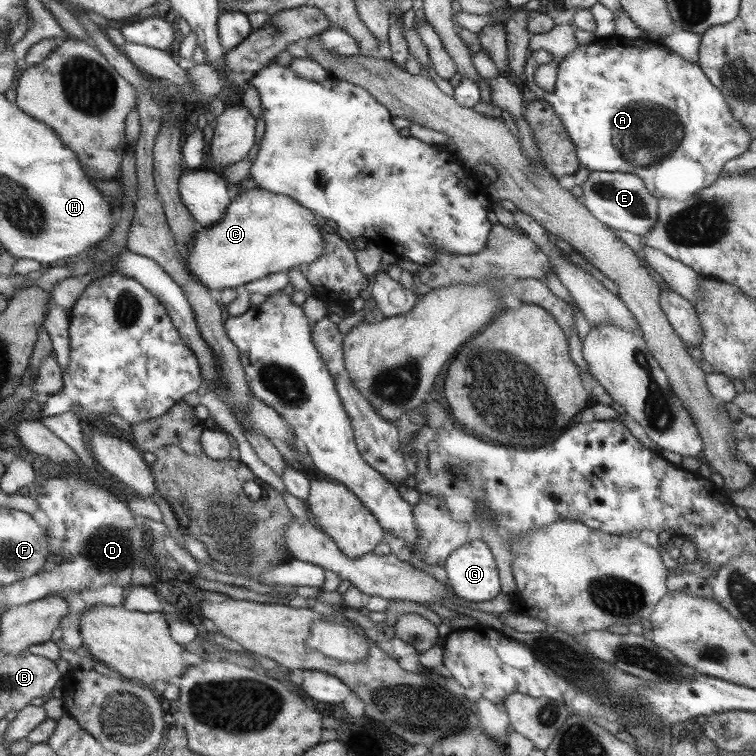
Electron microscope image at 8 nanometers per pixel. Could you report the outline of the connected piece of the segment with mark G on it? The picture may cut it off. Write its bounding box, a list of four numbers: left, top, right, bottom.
[441,540,500,602]

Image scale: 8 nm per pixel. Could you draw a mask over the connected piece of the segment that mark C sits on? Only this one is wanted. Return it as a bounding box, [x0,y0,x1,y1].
[183,188,325,290]

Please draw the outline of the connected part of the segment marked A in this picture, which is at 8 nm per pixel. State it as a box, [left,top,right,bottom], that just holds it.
[523,32,752,201]

